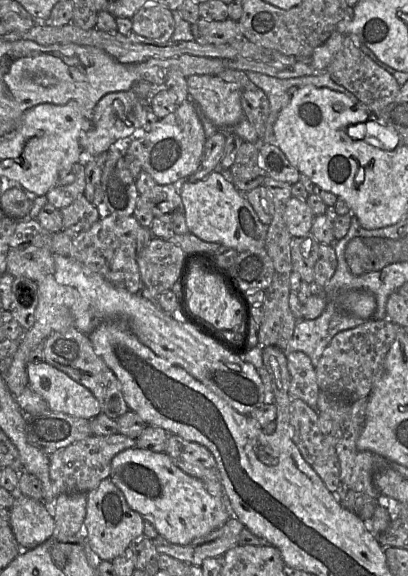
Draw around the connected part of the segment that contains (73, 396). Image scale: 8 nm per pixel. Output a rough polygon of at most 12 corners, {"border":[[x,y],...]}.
{"border":[[45,361],[28,364],[29,388],[50,411],[88,420],[91,391]]}

